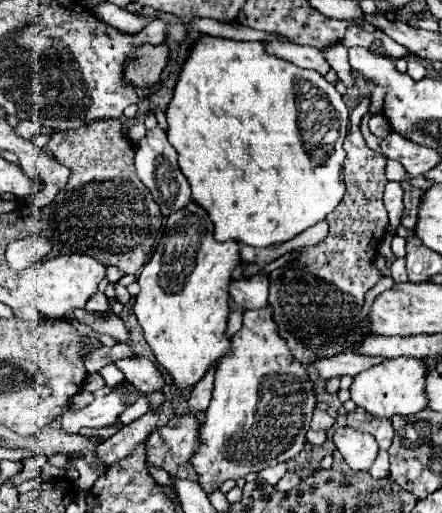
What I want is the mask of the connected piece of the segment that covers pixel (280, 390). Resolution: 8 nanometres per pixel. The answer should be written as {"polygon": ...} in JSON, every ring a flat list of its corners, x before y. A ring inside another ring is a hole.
{"polygon":[[272,309,244,311,242,329,230,339,230,353,226,353,216,367,216,381,212,401,206,409,206,421,202,423,200,451,192,457,194,469,200,473,200,487,210,493,226,479,240,479,248,473,258,473,266,467,294,459,306,445,306,433,310,429,312,411,316,407,312,383,306,377,302,363,290,357,286,343,276,333]]}

